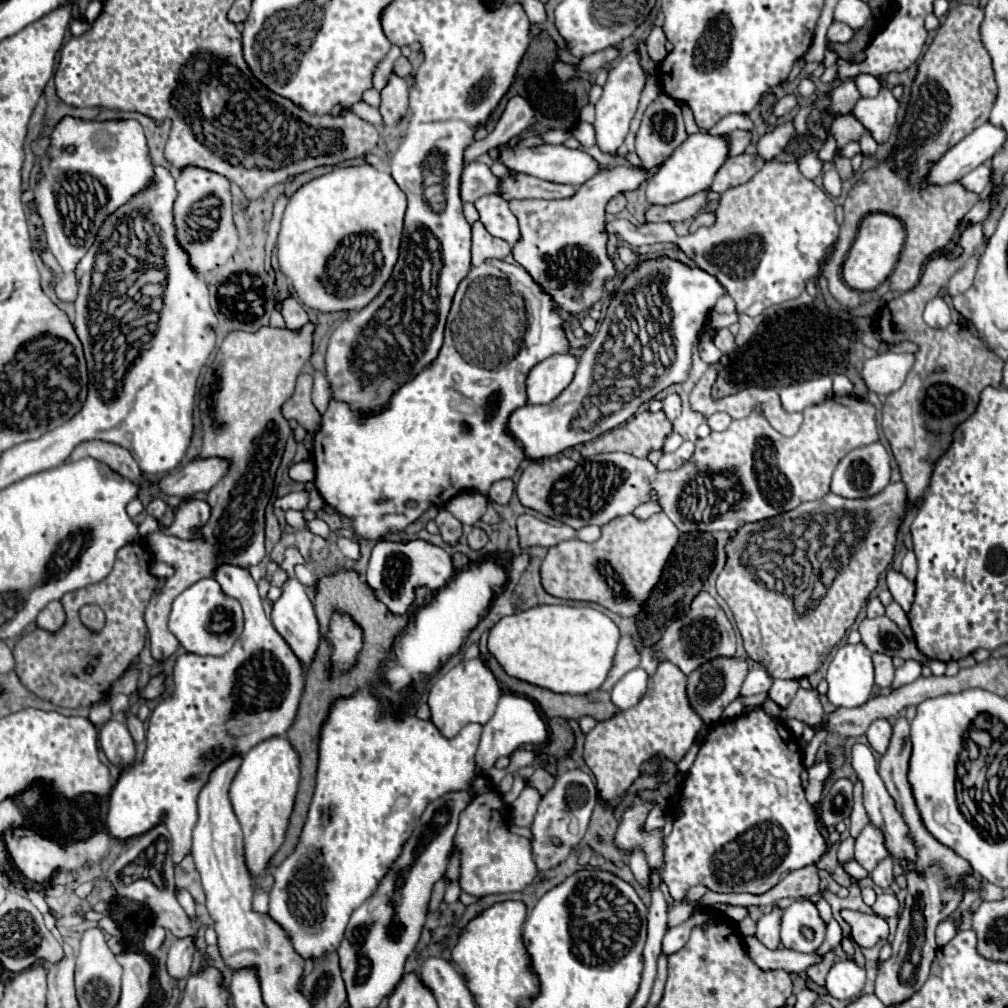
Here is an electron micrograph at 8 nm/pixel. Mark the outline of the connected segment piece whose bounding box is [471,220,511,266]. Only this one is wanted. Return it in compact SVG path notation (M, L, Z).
M477 220L473 224L473 248L471 248L471 256L473 256L473 266L479 266L481 262L485 262L487 258L497 258L503 260L507 254L511 254L511 246L501 240L491 236L485 226Z

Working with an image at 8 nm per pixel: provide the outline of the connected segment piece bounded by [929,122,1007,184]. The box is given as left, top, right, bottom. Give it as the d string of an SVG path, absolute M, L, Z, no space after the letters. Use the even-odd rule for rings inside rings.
M985 122L969 136L965 136L957 146L953 146L937 164L933 164L929 172L931 184L947 184L953 180L961 180L973 168L991 160L1005 144L1005 130L1001 126L993 126Z

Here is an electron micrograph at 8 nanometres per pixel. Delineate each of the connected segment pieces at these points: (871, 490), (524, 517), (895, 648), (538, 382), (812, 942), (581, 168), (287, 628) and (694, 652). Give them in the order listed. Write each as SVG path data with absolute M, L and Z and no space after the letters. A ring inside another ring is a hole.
M873 442L847 452L831 478L831 492L845 498L873 496L891 478L891 458L881 442Z
M521 514L517 518L517 534L521 548L545 546L551 548L563 540L571 540L573 536L581 536L585 542L597 540L597 526L585 526L581 530L573 530L569 526L551 526L545 520L539 520L531 514Z
M887 616L865 618L859 624L859 634L863 644L871 652L881 652L887 656L901 656L905 660L917 660L923 666L929 666L929 658L919 652L919 648L905 638L893 620Z
M557 354L537 364L527 376L529 404L549 404L573 380L577 358L571 354Z
M803 898L793 902L781 920L781 944L797 952L815 952L825 938L827 924L821 920L817 906Z
M501 146L501 158L499 158L505 166L523 172L523 174L531 174L537 176L541 180L549 180L549 182L559 182L559 184L571 184L571 186L581 186L585 184L589 178L593 178L601 168L599 162L589 156L585 150L573 150L567 146L535 146L535 148L509 148L509 146Z
M287 578L281 586L281 596L273 602L273 610L271 610L271 622L275 626L275 630L285 638L285 642L293 648L295 656L305 664L305 668L311 664L319 640L321 640L321 632L319 632L319 622L313 610L313 604L307 596L305 586L297 580L297 578Z
M701 592L693 600L689 612L667 626L663 638L653 648L653 652L655 658L661 660L661 656L665 656L665 660L673 660L673 664L689 674L693 672L693 668L699 668L705 660L711 660L713 656L735 656L735 632L717 600L707 592Z

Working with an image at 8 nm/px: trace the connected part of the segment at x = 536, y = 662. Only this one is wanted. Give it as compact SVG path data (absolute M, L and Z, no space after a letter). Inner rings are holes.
M535 606L501 618L491 628L487 646L509 676L561 694L589 694L607 680L619 638L615 622L595 608Z

